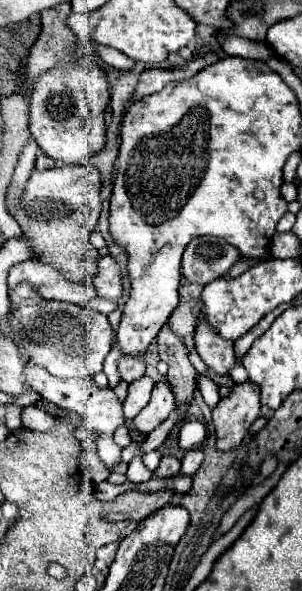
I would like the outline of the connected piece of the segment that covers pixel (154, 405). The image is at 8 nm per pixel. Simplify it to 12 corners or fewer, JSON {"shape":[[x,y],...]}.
{"shape":[[158,380],[146,408],[134,418],[140,432],[160,426],[176,408],[166,380]]}

